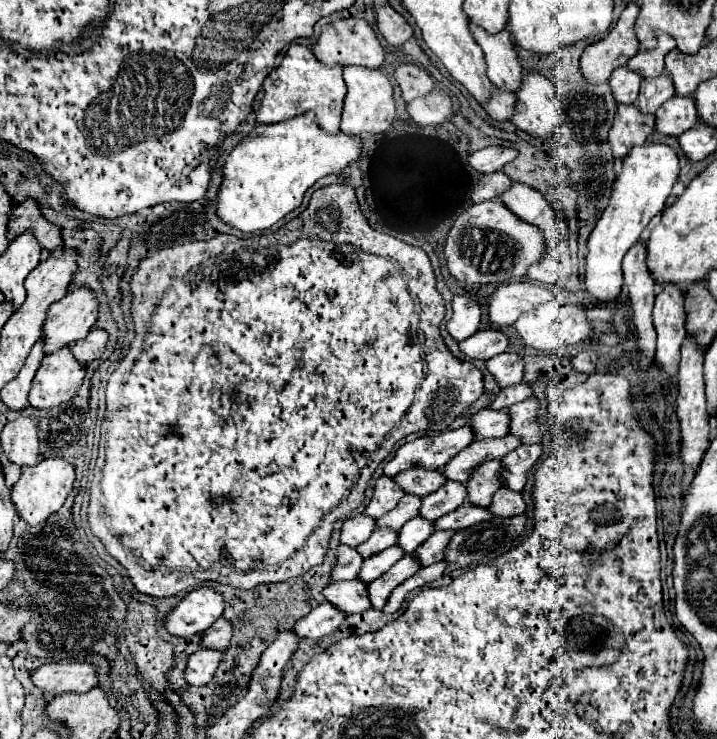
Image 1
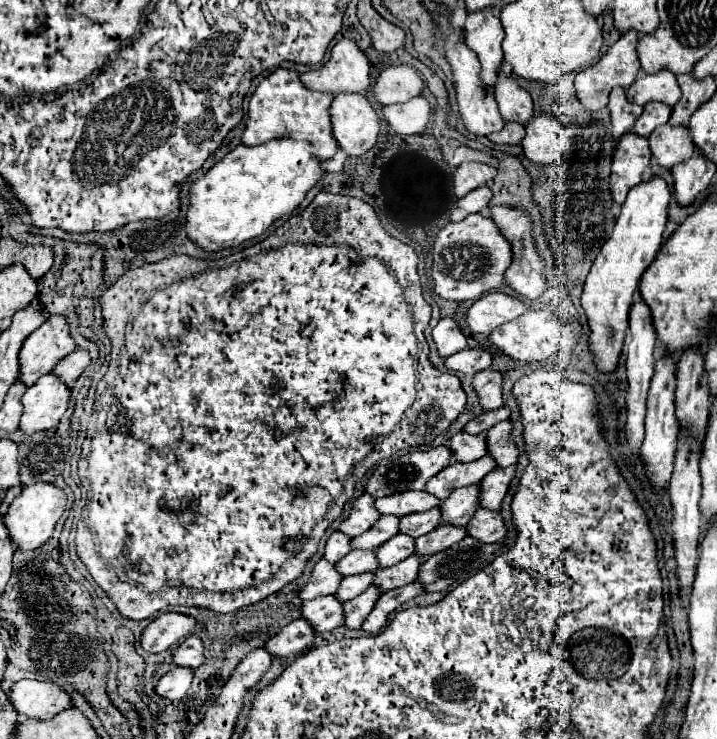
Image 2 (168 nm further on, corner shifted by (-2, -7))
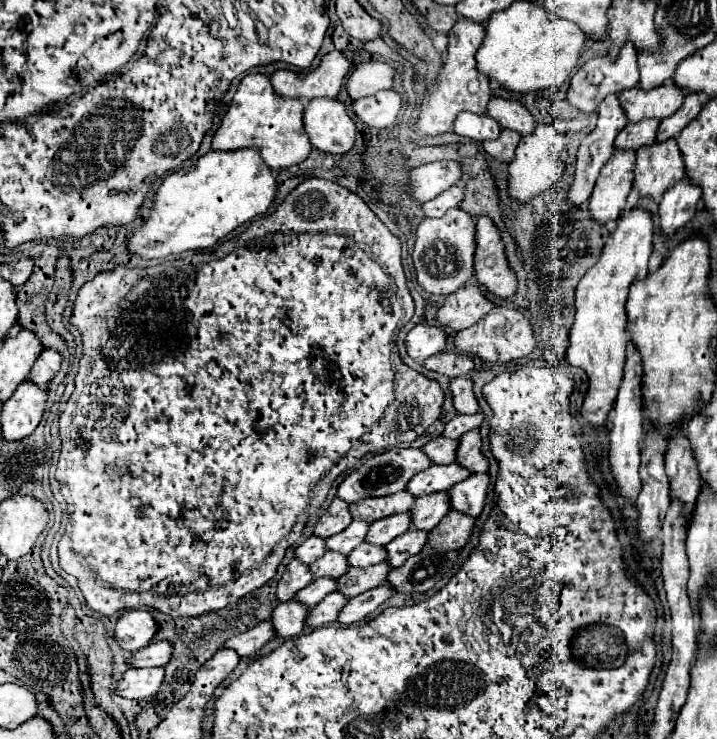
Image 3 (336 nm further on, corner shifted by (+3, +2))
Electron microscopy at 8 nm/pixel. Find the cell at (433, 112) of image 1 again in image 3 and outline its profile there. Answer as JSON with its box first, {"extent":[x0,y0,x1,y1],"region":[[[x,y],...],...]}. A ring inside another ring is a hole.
{"extent":[351,89,403,129],"region":[[[391,89],[379,91],[365,99],[357,99],[351,105],[353,115],[361,119],[365,125],[375,129],[389,127],[397,119],[397,113],[401,109],[403,109],[403,97]]]}

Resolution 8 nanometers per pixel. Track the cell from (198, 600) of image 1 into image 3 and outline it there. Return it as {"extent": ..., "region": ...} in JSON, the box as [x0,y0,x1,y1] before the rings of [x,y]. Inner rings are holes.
{"extent":[113,611,157,651],"region":[[[127,611],[117,617],[113,637],[121,645],[121,649],[137,651],[149,645],[155,633],[157,633],[157,623],[147,611]]]}

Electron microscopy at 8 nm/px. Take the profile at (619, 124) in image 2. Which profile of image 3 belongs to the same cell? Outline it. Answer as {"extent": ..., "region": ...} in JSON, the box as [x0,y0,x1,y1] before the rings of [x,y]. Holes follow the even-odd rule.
{"extent":[565,97,627,207],"region":[[[605,97],[605,101],[599,105],[599,121],[597,121],[597,127],[581,141],[579,145],[579,151],[577,151],[577,171],[575,171],[575,179],[569,187],[569,193],[565,197],[565,201],[571,205],[571,207],[581,207],[589,197],[591,197],[591,191],[593,191],[593,185],[597,181],[597,173],[601,171],[601,167],[609,161],[611,153],[613,153],[613,141],[617,137],[617,133],[627,125],[625,121],[625,115],[621,113],[621,105],[617,101],[617,97]]]}

